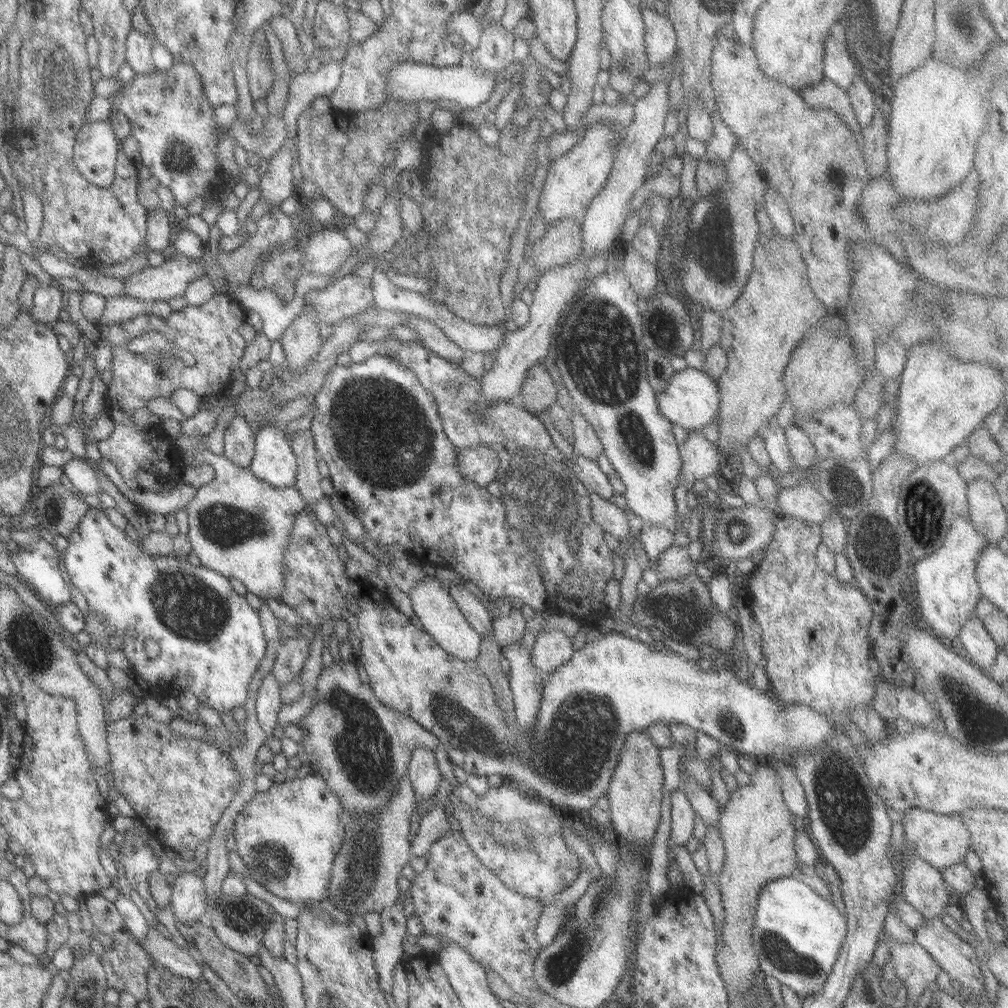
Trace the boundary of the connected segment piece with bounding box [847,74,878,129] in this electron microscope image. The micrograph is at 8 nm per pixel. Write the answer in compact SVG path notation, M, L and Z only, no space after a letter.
M857 74L850 88L847 90L856 120L862 129L870 126L874 113L878 109L876 100L874 99L874 93L871 91L872 85L860 74Z

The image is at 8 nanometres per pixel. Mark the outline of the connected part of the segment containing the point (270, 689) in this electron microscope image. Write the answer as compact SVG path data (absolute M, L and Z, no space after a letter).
M271 670L263 678L256 697L257 721L266 733L268 741L274 738L273 734L275 734L276 726L279 725L278 713L283 705L280 700L280 687Z

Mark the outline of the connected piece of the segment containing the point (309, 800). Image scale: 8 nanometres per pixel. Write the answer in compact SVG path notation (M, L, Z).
M303 772L295 779L273 782L266 792L256 791L244 805L242 813L238 814L231 833L236 840L236 853L250 870L250 878L274 896L294 904L304 904L304 900L322 900L328 892L332 862L344 841L342 816L346 816L342 801L329 789L326 781L314 772Z

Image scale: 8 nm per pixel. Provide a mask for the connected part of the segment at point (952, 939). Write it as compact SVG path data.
M940 917L928 918L925 924L914 930L914 932L914 942L926 949L926 952L932 956L932 959L940 966L940 969L951 977L955 985L968 988L972 996L976 999L981 996L987 996L982 970L980 970L974 947L971 944L968 944L955 932L952 932L942 922Z

